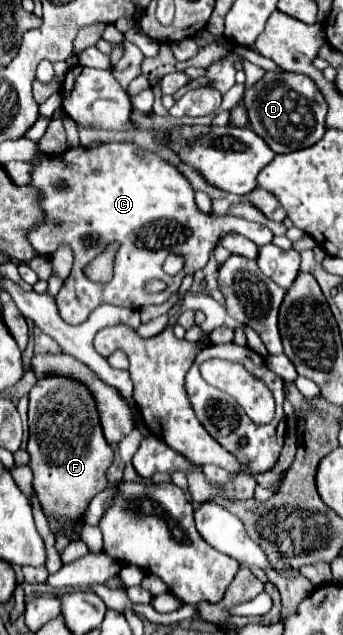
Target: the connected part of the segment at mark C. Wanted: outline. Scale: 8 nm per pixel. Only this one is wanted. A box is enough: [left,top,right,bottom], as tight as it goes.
[30,141,272,325]

